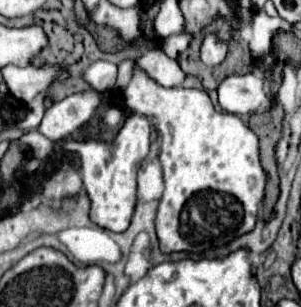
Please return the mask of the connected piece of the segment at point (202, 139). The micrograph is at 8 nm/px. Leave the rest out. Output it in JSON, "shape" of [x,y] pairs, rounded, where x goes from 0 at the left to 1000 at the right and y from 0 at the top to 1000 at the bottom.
{"shape":[[[455,205],[442,212],[442,251],[415,283],[415,342],[522,394],[515,420],[535,453],[528,531],[542,544],[548,622],[528,648],[515,746],[535,824],[674,824],[701,805],[728,805],[741,785],[801,772],[841,752],[860,713],[860,668],[880,642],[887,564],[860,524],[854,440],[774,368],[721,362],[681,296],[575,283],[548,290],[508,264]]]}

